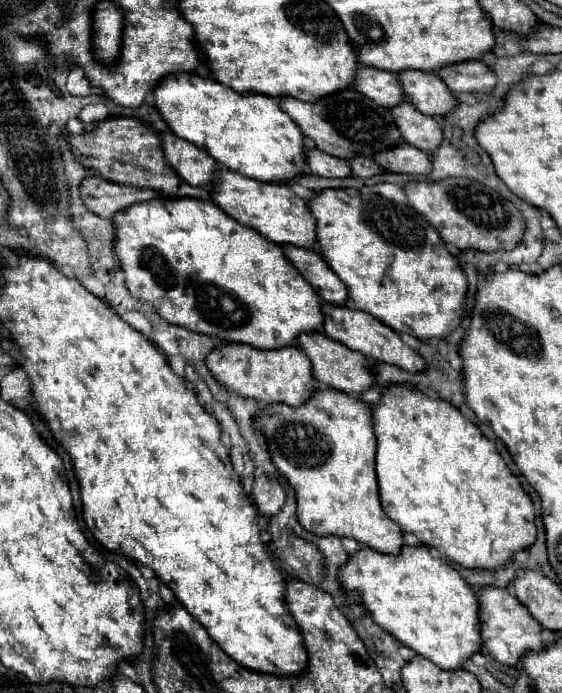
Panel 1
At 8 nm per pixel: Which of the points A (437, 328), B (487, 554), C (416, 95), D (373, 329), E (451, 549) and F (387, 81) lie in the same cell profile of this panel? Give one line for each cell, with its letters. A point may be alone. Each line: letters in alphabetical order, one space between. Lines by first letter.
A
B E
C
D
F

